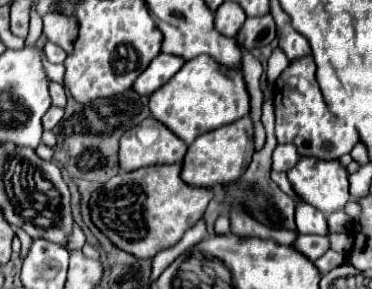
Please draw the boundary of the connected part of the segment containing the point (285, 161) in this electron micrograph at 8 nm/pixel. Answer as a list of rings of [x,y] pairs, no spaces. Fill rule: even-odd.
[[[279,144],[273,152],[273,170],[291,170],[299,160],[297,148],[293,144]]]

